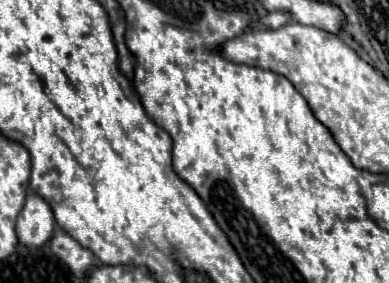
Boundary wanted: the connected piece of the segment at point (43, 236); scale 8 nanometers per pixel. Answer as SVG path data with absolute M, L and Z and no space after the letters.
M29 193L25 205L17 217L17 239L27 247L41 247L49 241L55 227L51 207L35 193Z

